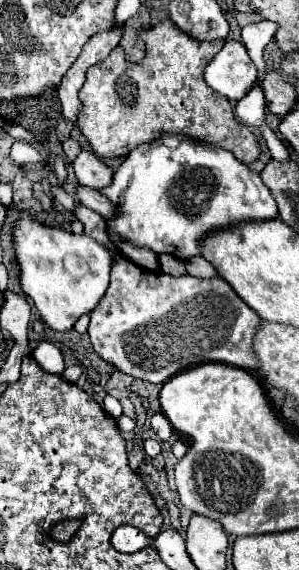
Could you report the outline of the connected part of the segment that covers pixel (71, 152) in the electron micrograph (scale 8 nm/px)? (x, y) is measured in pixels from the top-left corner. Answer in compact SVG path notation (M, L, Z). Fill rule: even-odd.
M69 138L69 140L63 144L63 152L65 152L65 160L67 160L67 164L73 164L73 160L77 158L77 154L81 152L81 146L79 146L77 140Z

